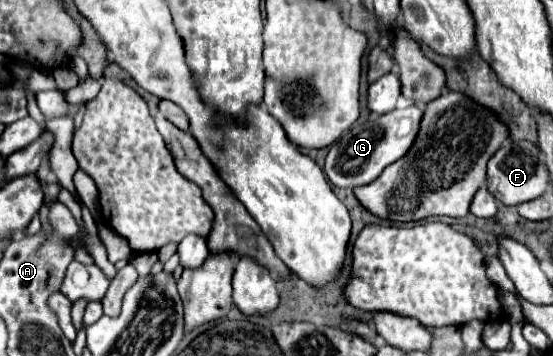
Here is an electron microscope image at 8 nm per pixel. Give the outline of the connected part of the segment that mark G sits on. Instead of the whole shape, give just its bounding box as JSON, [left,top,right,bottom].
[325,105,423,187]

